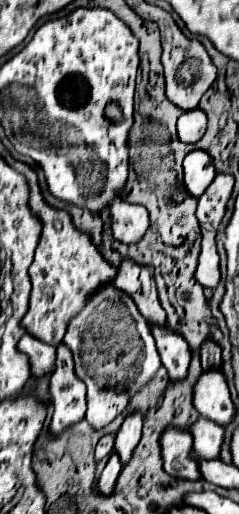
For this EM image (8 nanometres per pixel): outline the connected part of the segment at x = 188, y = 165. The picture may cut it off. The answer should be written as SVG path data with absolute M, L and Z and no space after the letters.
M192 151L184 157L184 187L186 193L192 197L200 197L208 185L212 183L212 179L216 177L214 173L214 165L210 165L210 155L206 151Z

